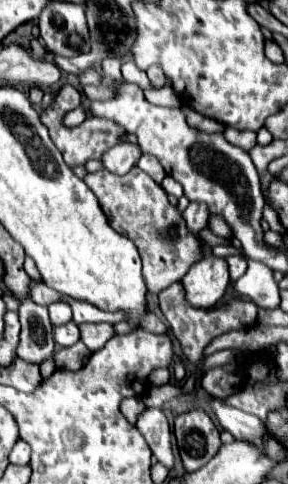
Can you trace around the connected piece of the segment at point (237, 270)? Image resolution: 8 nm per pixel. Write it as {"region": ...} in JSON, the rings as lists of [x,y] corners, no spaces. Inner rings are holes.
{"region":[[[234,255],[234,257],[228,257],[226,261],[230,265],[232,281],[238,281],[246,273],[246,269],[248,269],[248,259],[244,255]]]}

